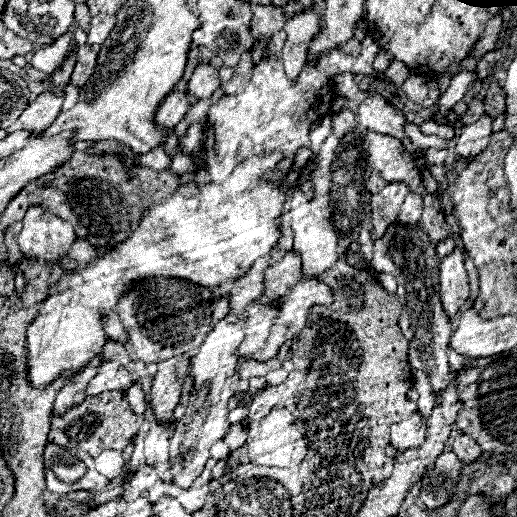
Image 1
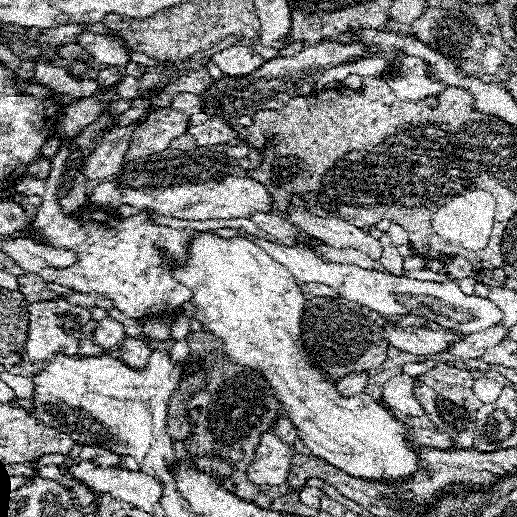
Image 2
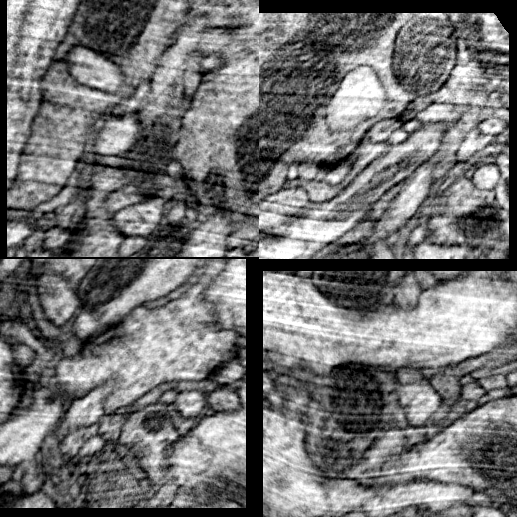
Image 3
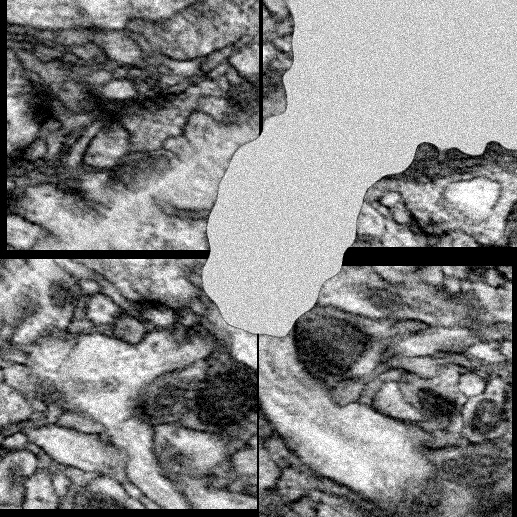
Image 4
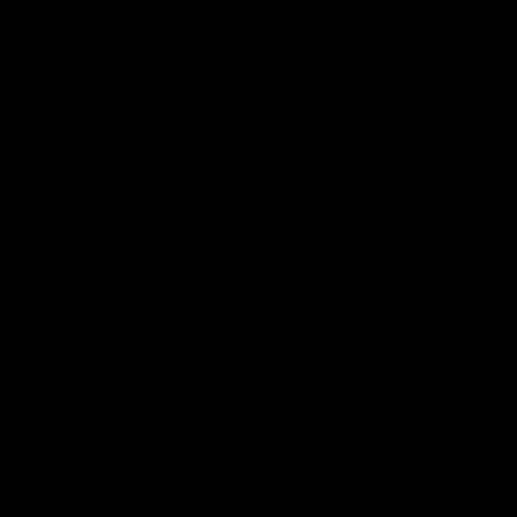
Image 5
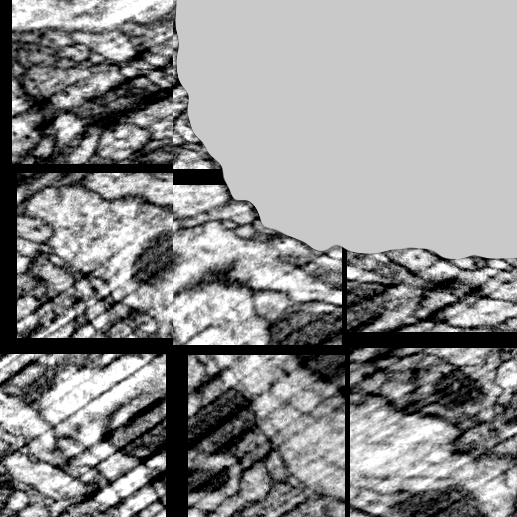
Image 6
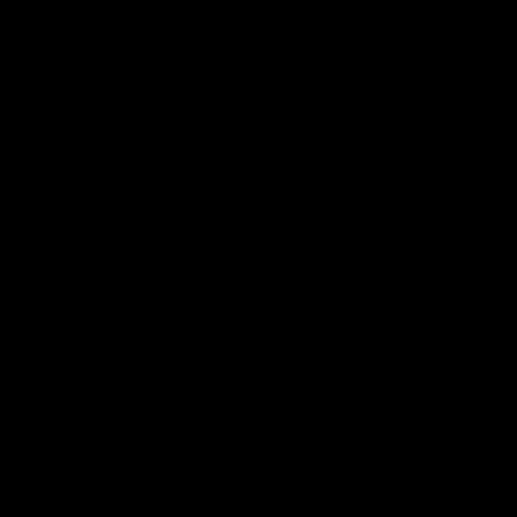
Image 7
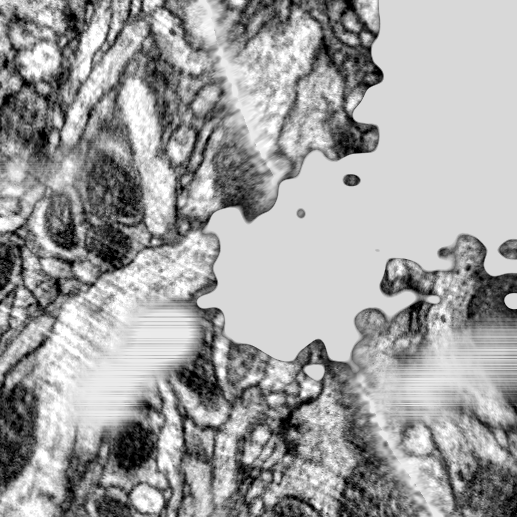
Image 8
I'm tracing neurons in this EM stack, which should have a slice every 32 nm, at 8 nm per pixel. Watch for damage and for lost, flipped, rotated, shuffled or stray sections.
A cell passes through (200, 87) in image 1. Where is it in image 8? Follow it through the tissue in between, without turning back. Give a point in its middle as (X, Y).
(203, 102)

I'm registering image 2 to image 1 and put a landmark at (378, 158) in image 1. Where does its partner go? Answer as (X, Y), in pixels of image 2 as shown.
(156, 145)

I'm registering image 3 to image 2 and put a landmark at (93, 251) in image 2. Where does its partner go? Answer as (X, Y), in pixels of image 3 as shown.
(126, 361)

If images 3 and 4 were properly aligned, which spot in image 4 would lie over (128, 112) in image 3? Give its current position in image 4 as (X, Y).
(270, 44)

